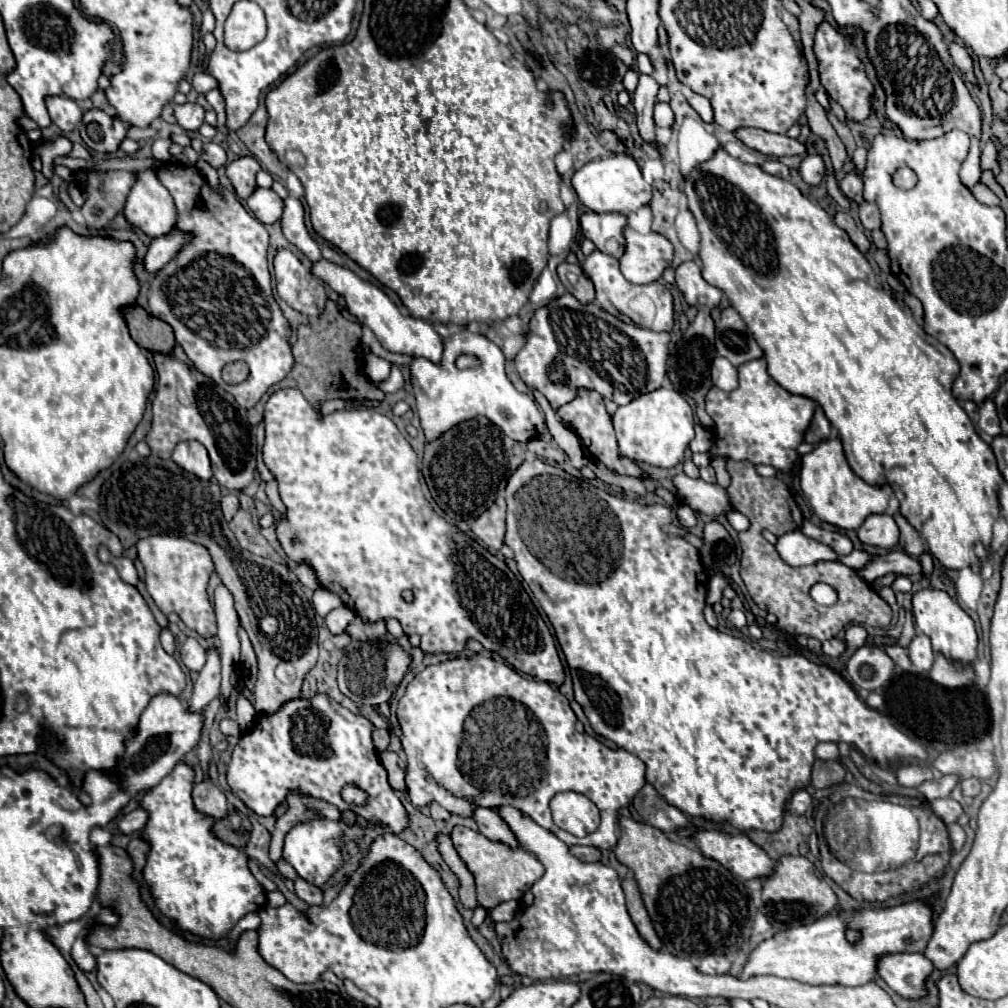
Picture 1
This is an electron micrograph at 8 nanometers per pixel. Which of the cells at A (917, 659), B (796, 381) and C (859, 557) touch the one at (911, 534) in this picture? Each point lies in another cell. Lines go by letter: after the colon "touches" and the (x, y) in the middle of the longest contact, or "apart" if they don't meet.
A: apart
B: touches (913, 526)
C: apart

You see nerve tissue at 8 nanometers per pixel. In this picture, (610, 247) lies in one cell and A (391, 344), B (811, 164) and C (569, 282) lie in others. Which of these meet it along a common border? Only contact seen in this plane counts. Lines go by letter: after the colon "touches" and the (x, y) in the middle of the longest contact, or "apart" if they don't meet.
A: apart
B: apart
C: apart

